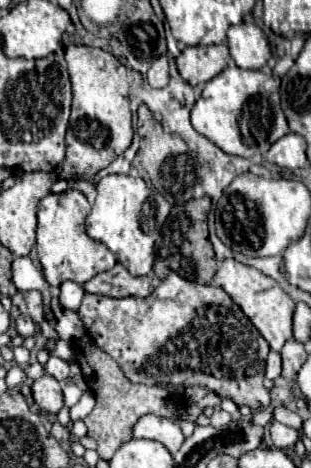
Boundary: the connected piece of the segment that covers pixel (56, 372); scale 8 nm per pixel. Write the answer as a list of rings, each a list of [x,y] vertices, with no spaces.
[[[53,355],[45,363],[45,371],[47,371],[47,375],[55,377],[57,381],[65,381],[65,379],[71,377],[69,375],[69,363],[63,361],[63,359],[59,359],[59,357],[53,357]]]

